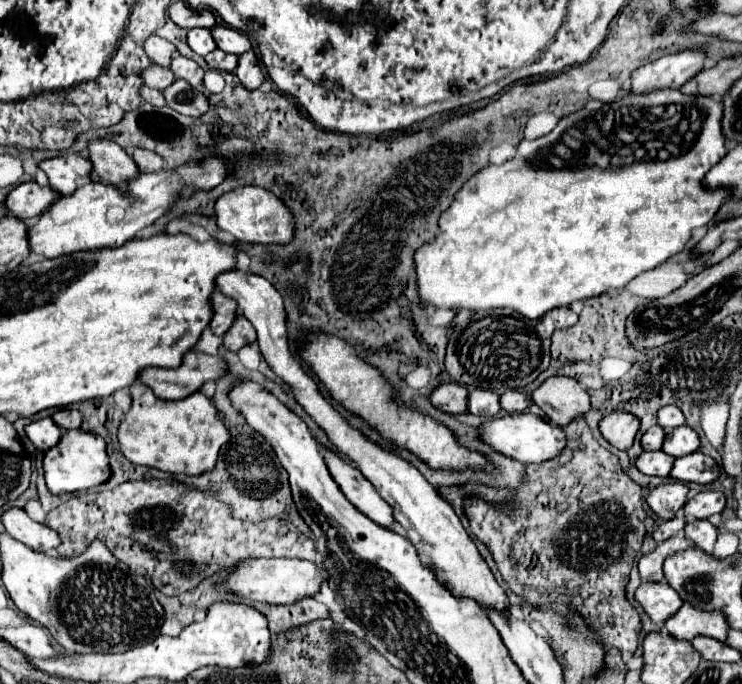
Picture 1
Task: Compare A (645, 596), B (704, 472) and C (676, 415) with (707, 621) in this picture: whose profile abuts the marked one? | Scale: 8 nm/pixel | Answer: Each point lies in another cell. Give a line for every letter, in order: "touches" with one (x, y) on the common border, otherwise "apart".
A: touches (673, 613)
B: apart
C: apart

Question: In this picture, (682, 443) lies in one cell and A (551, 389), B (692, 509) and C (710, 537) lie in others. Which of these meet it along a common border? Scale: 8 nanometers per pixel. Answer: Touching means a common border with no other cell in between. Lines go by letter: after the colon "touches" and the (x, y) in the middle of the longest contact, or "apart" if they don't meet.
A: apart
B: apart
C: apart

